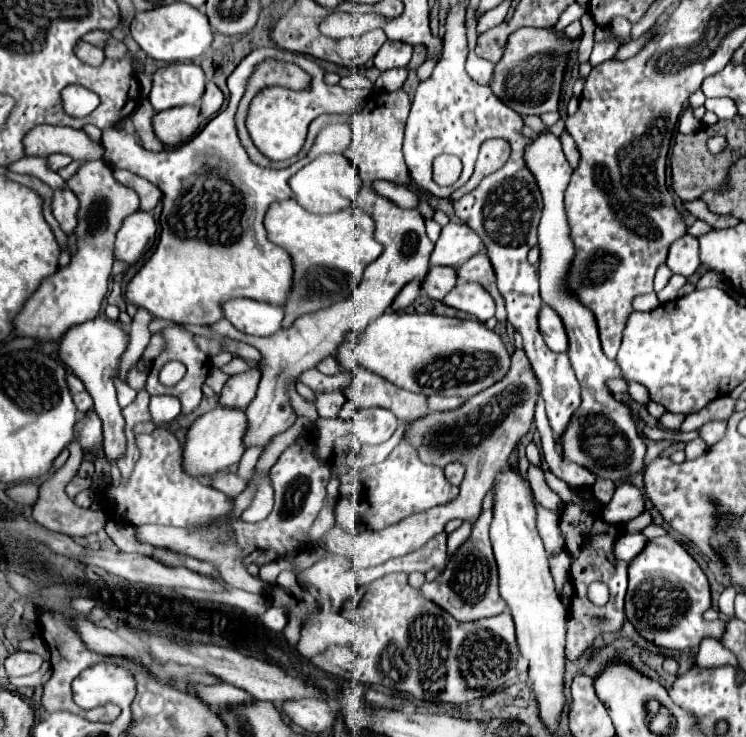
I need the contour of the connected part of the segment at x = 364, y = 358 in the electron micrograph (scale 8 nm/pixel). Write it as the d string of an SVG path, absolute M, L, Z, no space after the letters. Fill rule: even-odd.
M384 312L364 332L348 334L334 358L346 370L366 368L398 388L424 396L470 398L502 380L510 368L510 354L502 338L480 320L404 312Z

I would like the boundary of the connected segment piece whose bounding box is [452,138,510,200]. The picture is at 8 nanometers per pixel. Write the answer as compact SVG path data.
M498 138L486 140L486 142L482 144L482 148L480 148L480 156L477 158L472 176L468 180L468 183L466 183L466 186L458 188L458 190L452 194L452 200L458 200L458 198L462 198L466 192L474 190L484 176L488 176L488 174L500 170L500 168L506 164L506 160L508 160L509 157L510 144L508 144L506 140L498 140Z

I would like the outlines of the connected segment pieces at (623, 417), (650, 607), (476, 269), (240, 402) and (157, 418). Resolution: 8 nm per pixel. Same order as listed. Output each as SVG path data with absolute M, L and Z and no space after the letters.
M540 132L532 138L532 142L524 150L524 162L528 170L534 174L536 184L542 192L544 210L538 226L538 248L540 248L540 298L544 304L554 308L564 322L568 334L568 356L570 364L576 372L576 378L582 386L582 406L576 416L572 416L570 428L562 436L562 454L566 460L576 462L592 470L598 478L610 478L614 482L628 480L636 472L644 468L646 444L642 434L638 434L634 418L626 404L614 400L614 396L606 388L608 378L620 378L622 370L614 360L608 360L600 348L598 324L590 308L586 308L570 290L568 290L568 272L572 260L576 256L570 224L564 210L564 190L570 182L572 168L562 152L562 144L558 136L552 132Z
M672 536L650 540L648 546L630 562L628 578L626 618L648 642L664 650L690 650L692 656L696 656L704 638L722 640L728 622L708 622L702 618L712 606L708 578L698 562Z
M478 252L476 256L472 256L470 260L466 260L460 266L454 266L456 274L460 280L468 280L468 282L478 282L480 286L484 286L490 296L496 302L496 320L498 322L506 322L506 308L504 308L504 298L500 296L498 288L496 288L496 276L492 272L492 264L486 256L486 252Z
M252 368L250 372L232 376L228 380L228 384L222 388L218 404L224 408L246 410L250 400L256 396L258 382L260 382L260 370L258 368Z
M152 396L150 398L150 416L152 422L168 424L180 414L180 402L174 396Z

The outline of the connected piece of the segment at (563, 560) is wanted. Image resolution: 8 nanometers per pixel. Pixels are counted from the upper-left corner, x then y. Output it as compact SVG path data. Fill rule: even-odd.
M560 552L560 554L552 554L548 556L548 562L550 562L550 572L554 576L554 582L556 582L556 588L558 592L562 590L564 582L568 580L568 570L570 570L570 558L566 552Z

